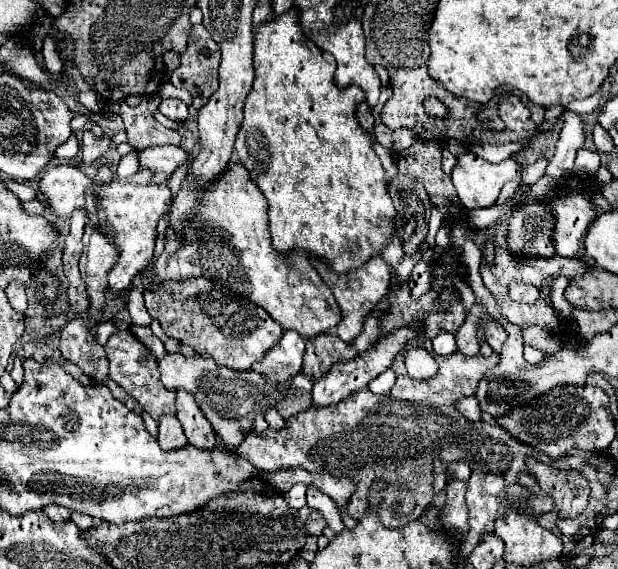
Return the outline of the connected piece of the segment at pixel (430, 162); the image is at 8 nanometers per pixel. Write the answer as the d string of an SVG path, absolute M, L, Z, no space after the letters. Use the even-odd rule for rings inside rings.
M419 141L419 143L415 143L413 147L405 149L405 151L397 157L397 169L399 169L399 173L403 173L403 175L413 175L413 177L421 179L421 183L425 185L425 189L427 189L431 201L435 203L435 207L437 207L437 209L441 211L441 215L443 215L443 225L445 225L445 221L447 221L449 237L451 237L451 231L453 231L453 227L457 225L457 221L461 221L461 223L467 221L467 211L463 209L463 205L461 205L457 193L455 193L455 189L453 189L451 179L447 179L447 175L445 175L443 169L441 169L441 147L439 147L437 143L433 143L433 141Z

